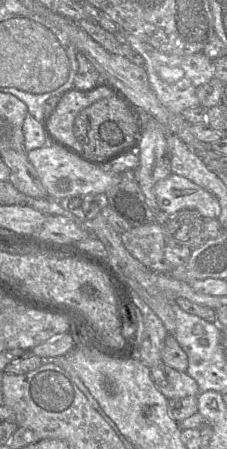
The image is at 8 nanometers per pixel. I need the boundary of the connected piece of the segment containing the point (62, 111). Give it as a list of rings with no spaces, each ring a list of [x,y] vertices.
[[[104,87],[92,92],[72,91],[62,95],[48,123],[50,132],[76,149],[82,149],[73,132],[76,115],[97,100],[109,96],[111,96],[110,91]]]

